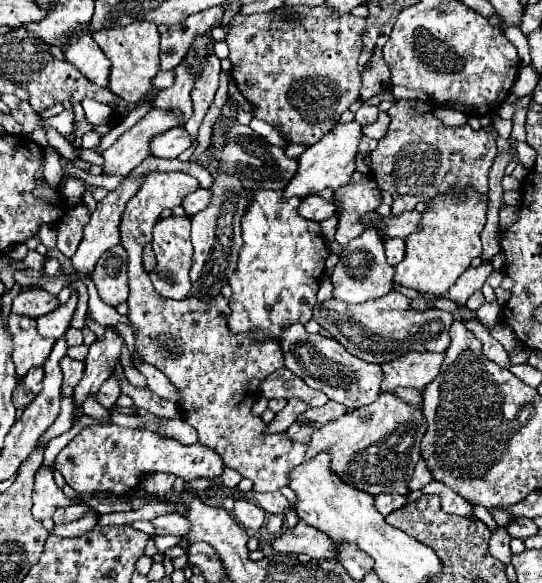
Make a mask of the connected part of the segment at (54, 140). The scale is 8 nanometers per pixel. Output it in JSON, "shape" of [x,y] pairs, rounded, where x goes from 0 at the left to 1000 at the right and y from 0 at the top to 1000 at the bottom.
{"shape":[[[79,216],[87,230],[90,249],[100,252],[105,261],[124,273],[137,274],[144,269],[146,256],[137,254],[101,220]]]}

